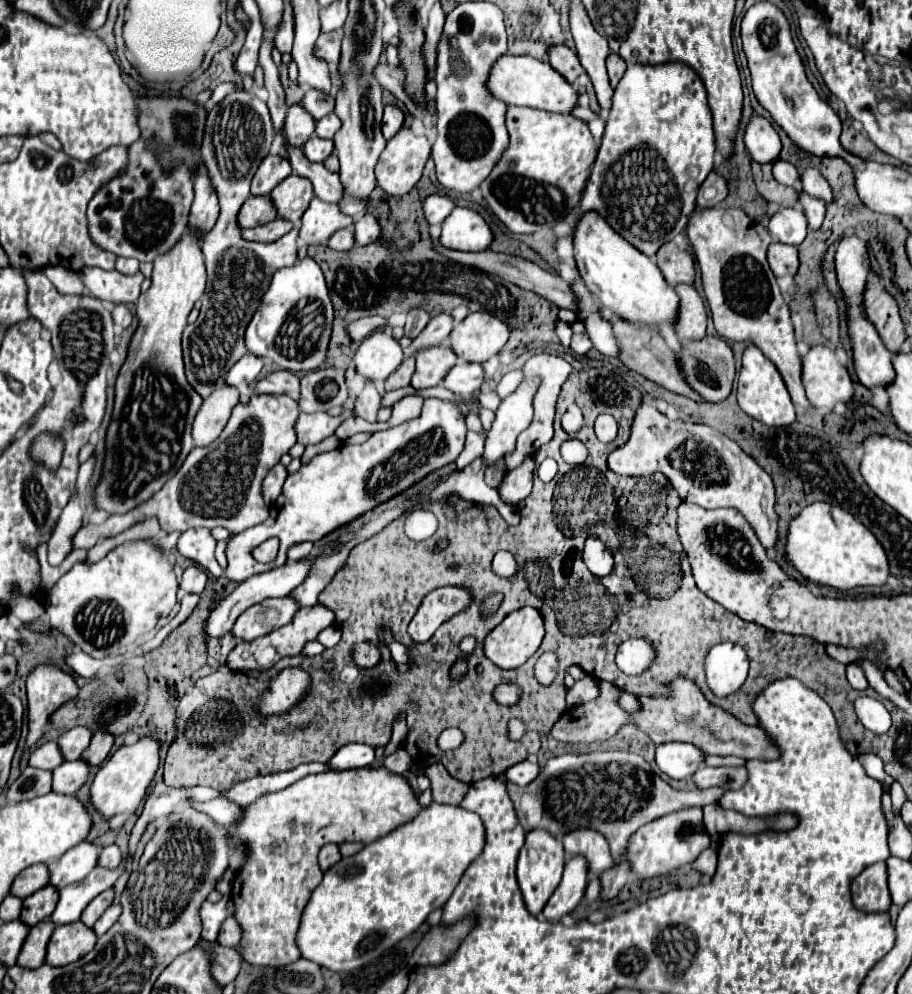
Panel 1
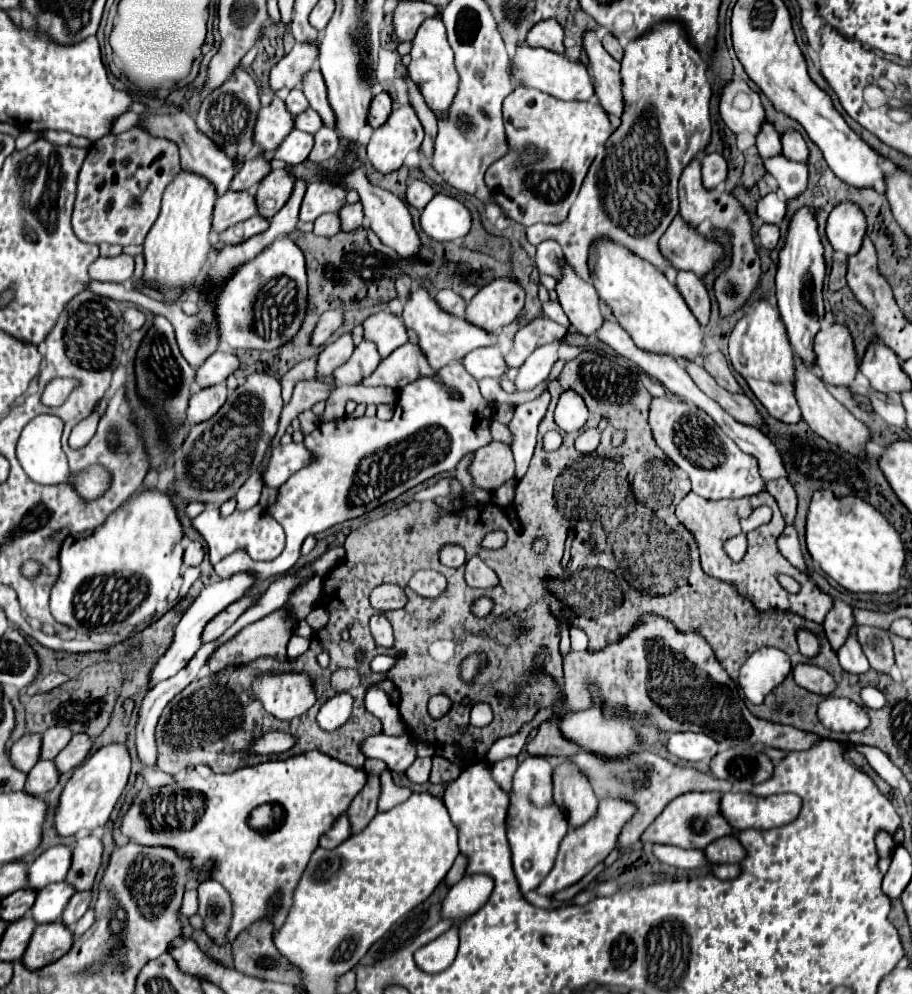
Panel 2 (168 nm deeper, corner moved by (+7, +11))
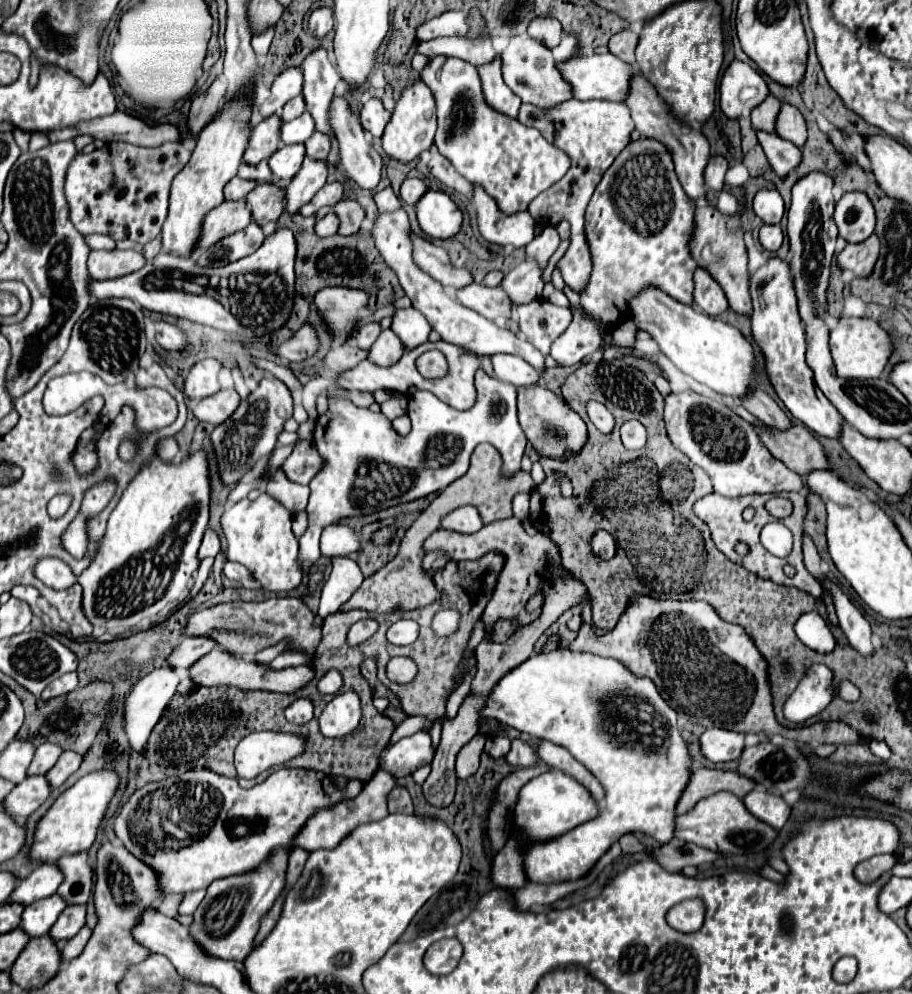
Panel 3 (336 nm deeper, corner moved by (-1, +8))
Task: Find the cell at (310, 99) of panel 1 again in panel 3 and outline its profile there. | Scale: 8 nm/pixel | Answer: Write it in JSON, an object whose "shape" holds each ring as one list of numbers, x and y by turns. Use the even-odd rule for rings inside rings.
{"shape":[[298,95,298,97,290,99,290,101,284,105,284,113,282,113,282,119,284,119,284,121,292,121,292,119,300,117,304,111,306,111,306,103,304,103,304,97,302,97,302,95]]}

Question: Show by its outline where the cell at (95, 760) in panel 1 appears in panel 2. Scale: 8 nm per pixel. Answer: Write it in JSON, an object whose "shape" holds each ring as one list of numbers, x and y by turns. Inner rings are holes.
{"shape":[[74,734,72,740,68,742,68,746,64,750,60,750,60,754,54,758,58,772,64,774,64,772,80,766,86,760,90,748,92,748,92,740,88,738,88,734]]}

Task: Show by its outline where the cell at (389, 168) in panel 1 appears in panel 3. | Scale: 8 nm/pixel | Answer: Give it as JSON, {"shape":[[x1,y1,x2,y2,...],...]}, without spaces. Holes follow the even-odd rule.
{"shape":[[416,81,412,87,404,91,404,95,396,101,396,107,392,111,392,119,382,135,382,147,384,153,400,163,414,161,422,151,430,149,436,133,436,109,434,99,428,87,424,87,422,81]]}

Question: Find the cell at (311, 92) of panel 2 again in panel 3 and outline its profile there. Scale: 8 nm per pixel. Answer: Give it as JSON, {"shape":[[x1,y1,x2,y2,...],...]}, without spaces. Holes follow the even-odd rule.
{"shape":[[344,91,334,93,332,101,330,101,330,111,328,111,328,125,334,133,334,139,338,143,338,151,340,151,340,167,344,171,344,175,352,181,356,181,362,189,374,189,380,181,380,173,382,173,382,157,376,153,376,149,370,143,370,137,366,135,366,131,362,129,358,117,352,113,352,107,344,95]]}

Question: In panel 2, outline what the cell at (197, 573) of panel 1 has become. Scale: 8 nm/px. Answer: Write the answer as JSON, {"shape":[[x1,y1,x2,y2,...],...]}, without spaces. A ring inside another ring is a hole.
{"shape":[[190,542,188,548,186,548,186,552,184,552,184,564,186,566,200,566,202,558,204,558,202,544,200,542]]}

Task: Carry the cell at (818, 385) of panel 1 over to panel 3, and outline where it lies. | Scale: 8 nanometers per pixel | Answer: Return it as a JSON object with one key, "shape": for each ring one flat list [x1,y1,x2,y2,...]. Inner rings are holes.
{"shape":[[850,317,840,319,838,325,830,331,830,351,836,371,842,379,872,379,884,371,884,365,892,353,892,345,888,333,876,321]]}

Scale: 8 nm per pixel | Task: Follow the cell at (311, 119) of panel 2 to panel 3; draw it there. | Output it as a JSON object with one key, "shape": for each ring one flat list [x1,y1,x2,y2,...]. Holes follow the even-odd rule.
{"shape":[[304,113,304,115,296,117,294,121,284,123,284,127,282,127,282,143,286,143,286,145,306,143,312,137,314,131,316,131,316,125,314,125,312,115]]}

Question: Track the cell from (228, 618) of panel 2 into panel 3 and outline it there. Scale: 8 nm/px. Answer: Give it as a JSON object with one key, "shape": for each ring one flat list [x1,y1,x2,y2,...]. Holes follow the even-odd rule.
{"shape":[[188,637,168,657,168,665,176,667,176,669,192,667,200,657,210,653,214,647,216,647,214,639,208,639,208,637]]}

